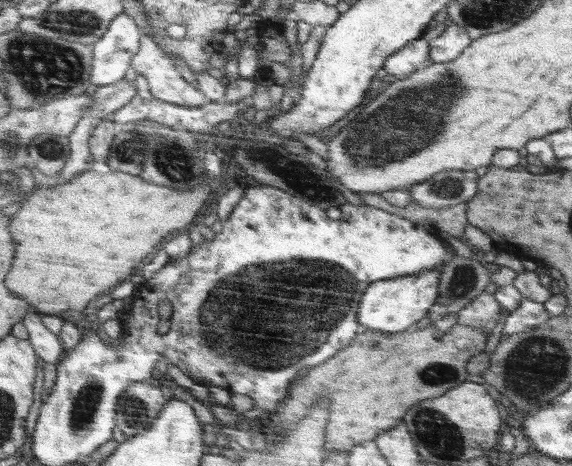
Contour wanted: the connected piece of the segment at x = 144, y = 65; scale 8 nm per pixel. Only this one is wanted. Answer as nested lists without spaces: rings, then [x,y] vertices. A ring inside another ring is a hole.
[[[150,36],[141,38],[141,47],[130,64],[138,75],[148,78],[149,92],[159,100],[180,106],[200,106],[208,102],[177,70],[176,64]]]

